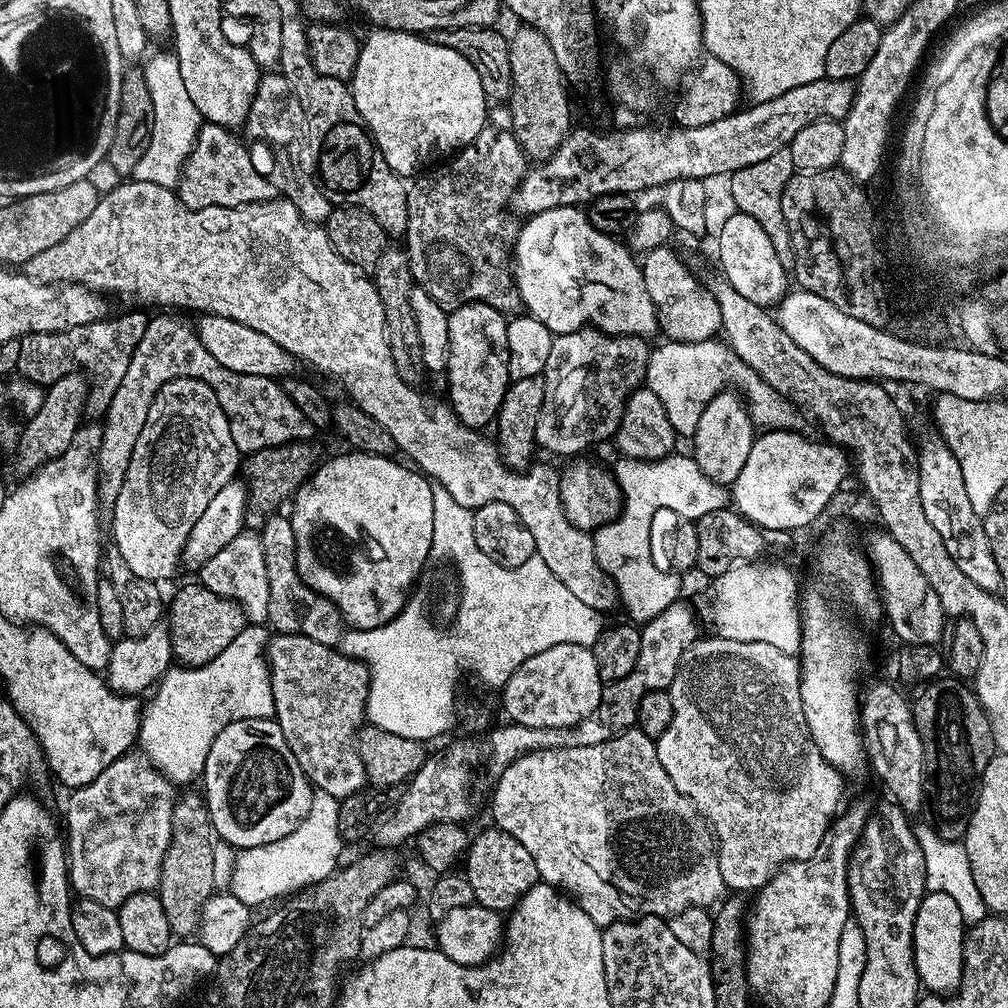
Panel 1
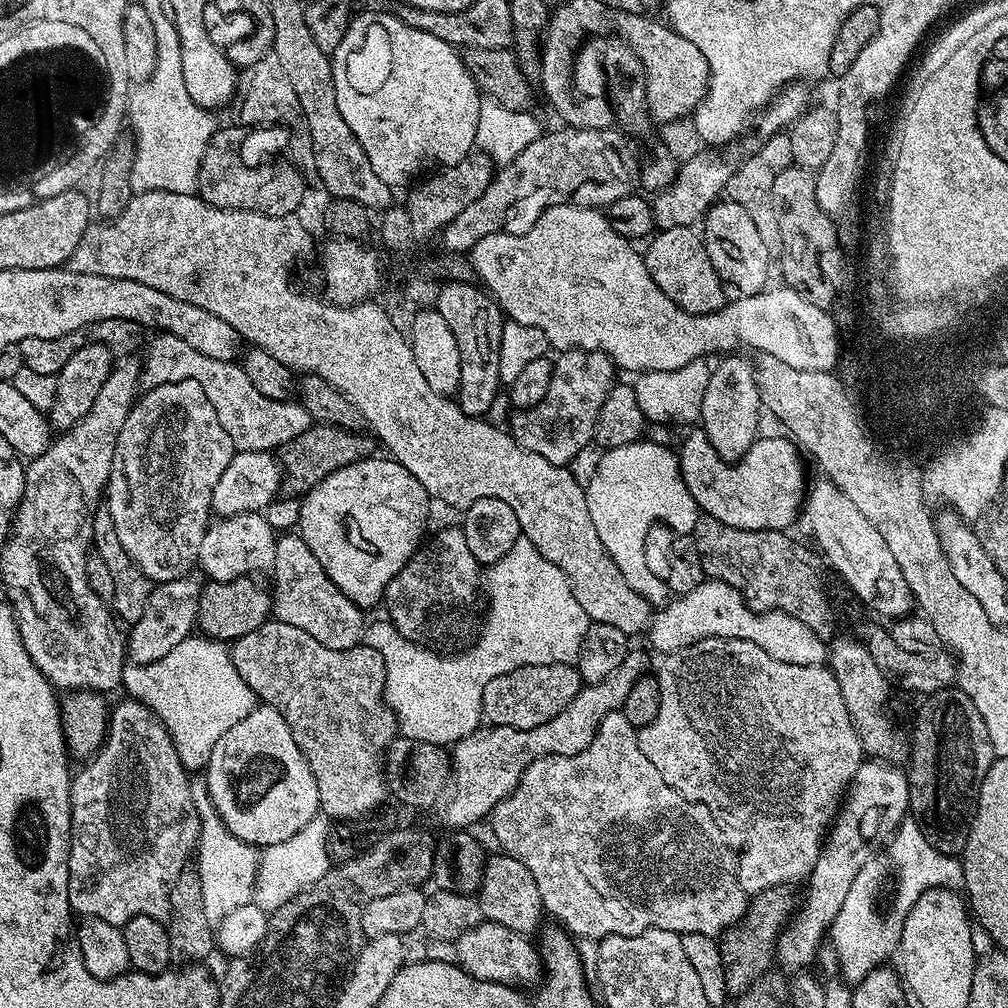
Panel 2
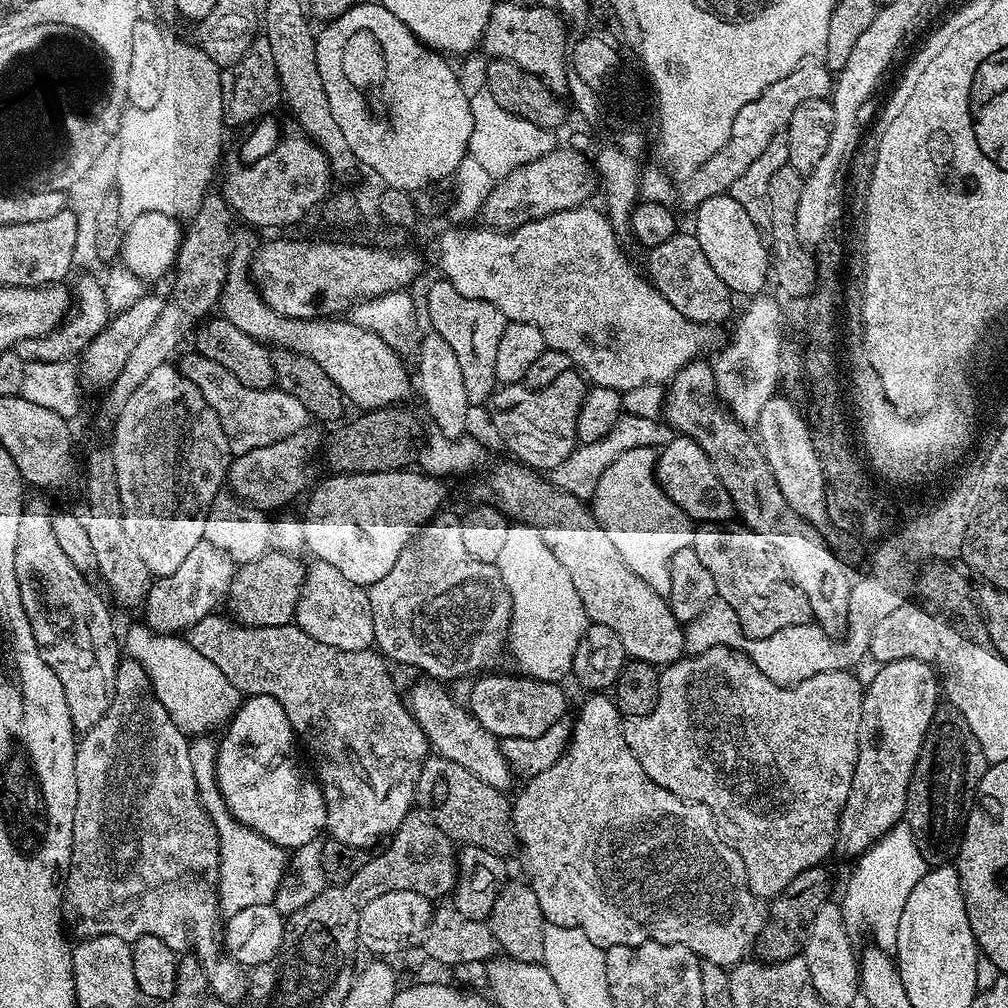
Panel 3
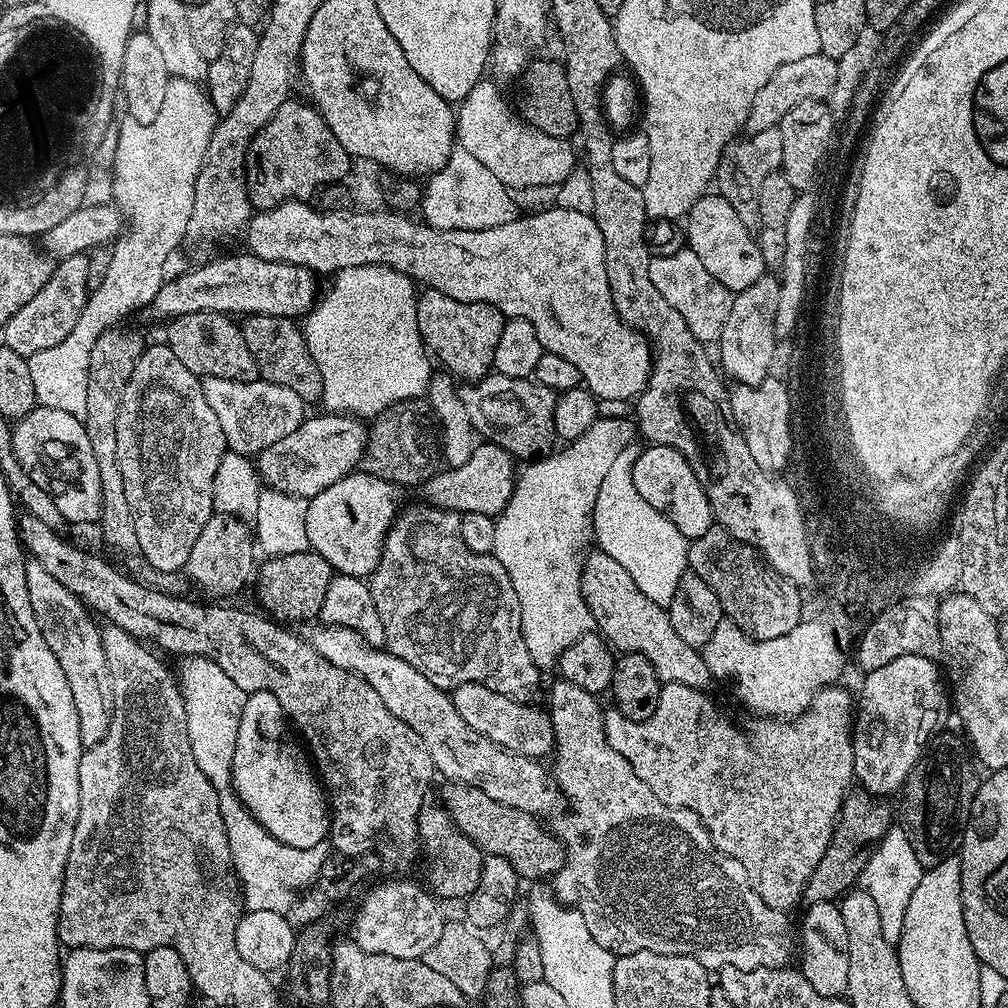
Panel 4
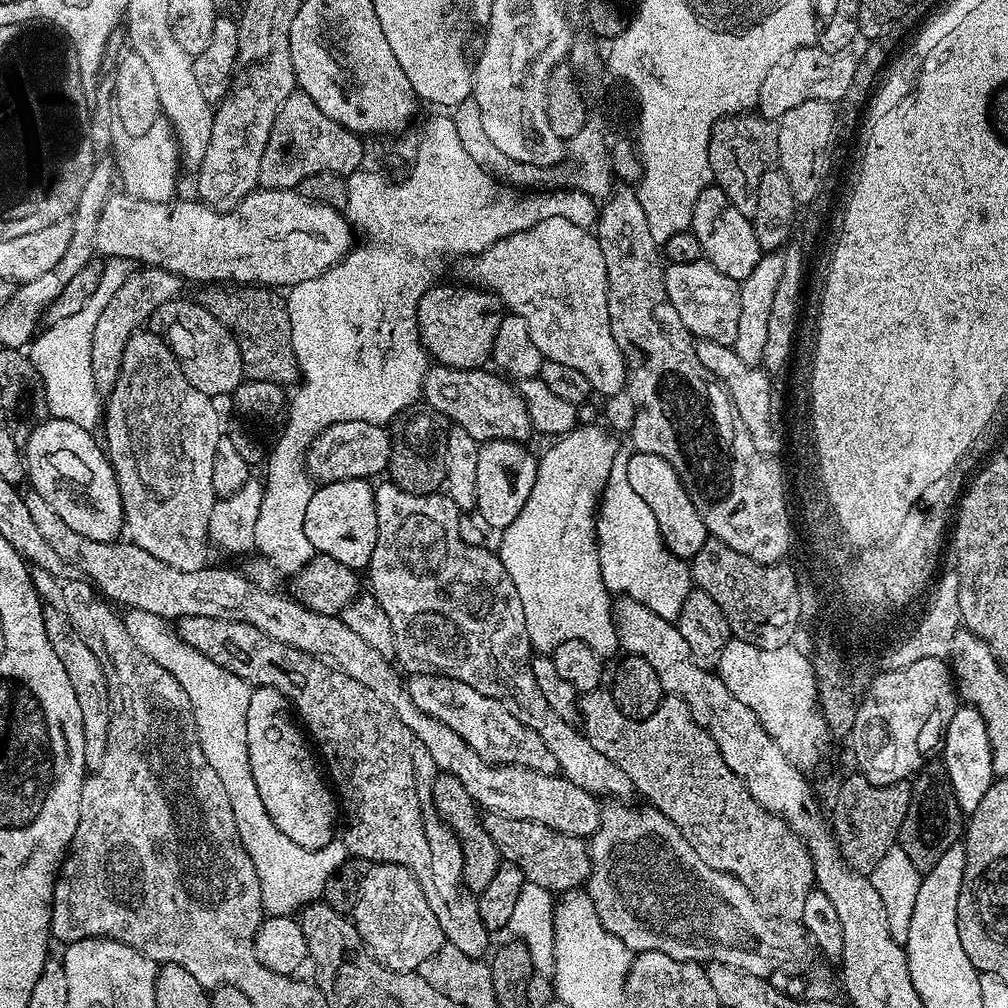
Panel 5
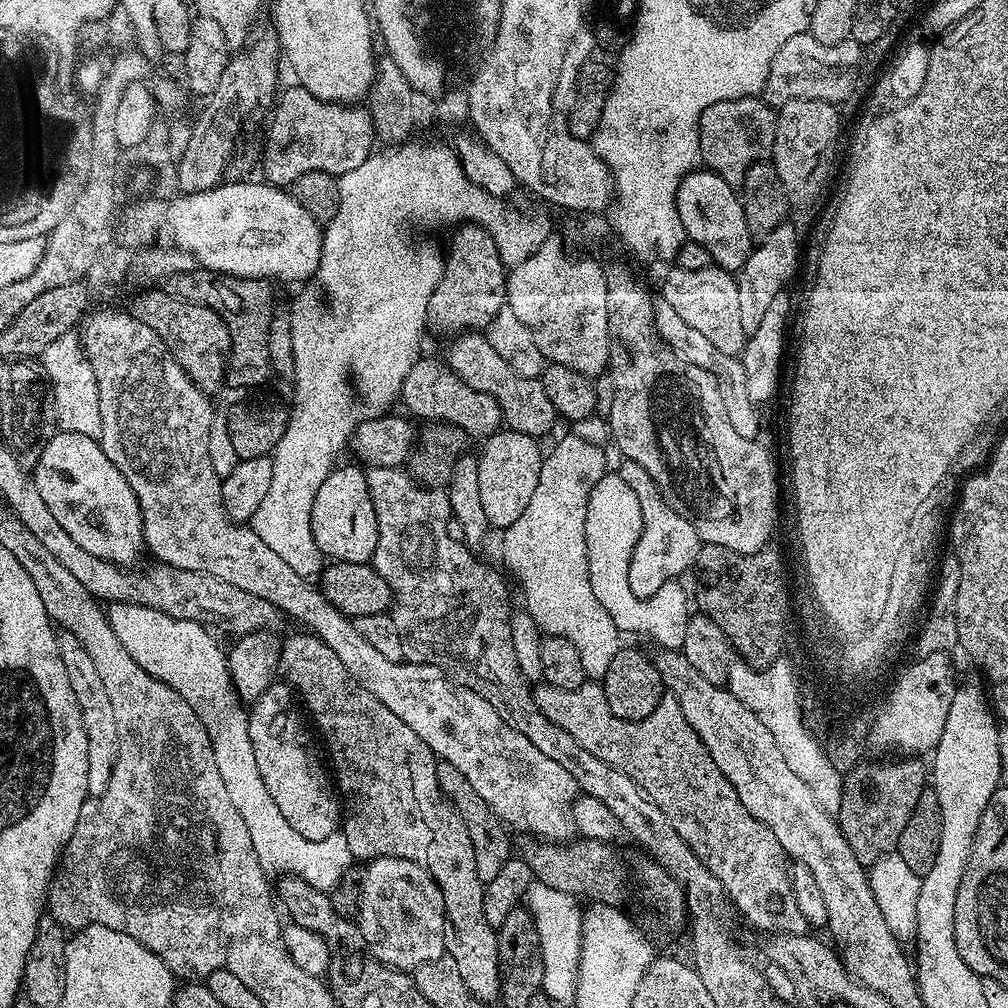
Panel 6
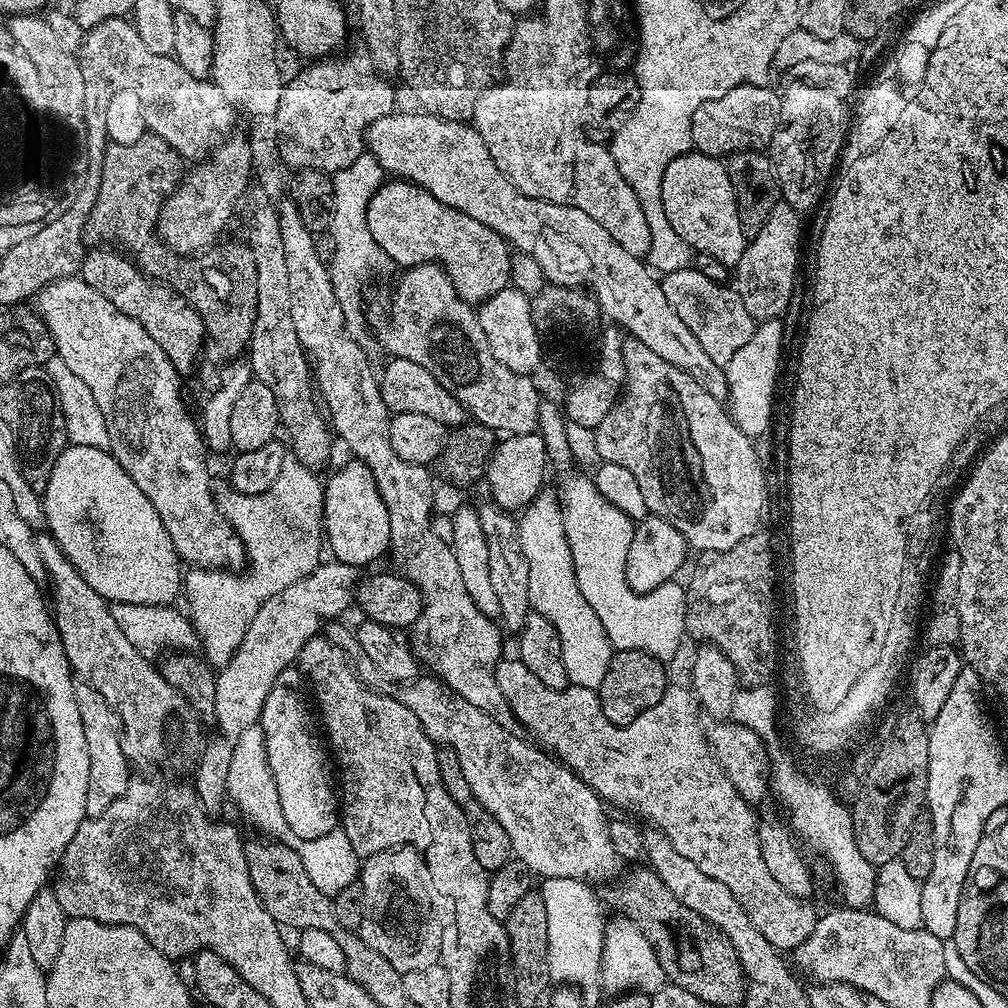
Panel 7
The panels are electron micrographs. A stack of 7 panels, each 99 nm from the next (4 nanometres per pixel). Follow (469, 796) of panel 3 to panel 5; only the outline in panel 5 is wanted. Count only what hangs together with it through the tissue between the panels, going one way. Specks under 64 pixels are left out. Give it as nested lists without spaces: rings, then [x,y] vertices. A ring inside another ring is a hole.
[[[495,814],[485,815],[484,825],[490,838],[494,838],[494,846],[498,846],[501,857],[507,863],[516,864],[527,883],[542,886],[553,894],[570,892],[587,885],[591,874],[591,854],[589,845],[581,837],[562,834],[538,822]]]

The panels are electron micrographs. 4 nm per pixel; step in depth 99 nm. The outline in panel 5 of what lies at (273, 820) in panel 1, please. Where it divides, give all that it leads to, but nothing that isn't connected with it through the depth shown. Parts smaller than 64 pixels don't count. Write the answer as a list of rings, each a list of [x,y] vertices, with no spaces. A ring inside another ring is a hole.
[[[259,686],[252,688],[250,706],[246,706],[246,746],[250,754],[250,772],[254,774],[254,783],[258,786],[262,806],[266,806],[266,814],[274,818],[274,826],[278,826],[286,838],[298,842],[298,846],[306,846],[306,850],[318,850],[329,844],[338,832],[338,796],[333,785],[326,779],[325,769],[313,745],[294,719],[292,705],[278,690]]]

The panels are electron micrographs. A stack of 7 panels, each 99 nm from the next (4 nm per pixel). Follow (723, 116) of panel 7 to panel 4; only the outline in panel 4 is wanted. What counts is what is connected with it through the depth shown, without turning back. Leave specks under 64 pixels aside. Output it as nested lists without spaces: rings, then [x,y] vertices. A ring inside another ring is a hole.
[[[779,127],[767,128],[761,132],[741,135],[727,144],[722,158],[716,167],[714,184],[719,195],[734,206],[738,218],[742,218],[742,226],[746,226],[754,234],[760,231],[760,215],[758,214],[758,193],[762,190],[762,182],[771,172],[781,171],[782,162],[782,134]]]

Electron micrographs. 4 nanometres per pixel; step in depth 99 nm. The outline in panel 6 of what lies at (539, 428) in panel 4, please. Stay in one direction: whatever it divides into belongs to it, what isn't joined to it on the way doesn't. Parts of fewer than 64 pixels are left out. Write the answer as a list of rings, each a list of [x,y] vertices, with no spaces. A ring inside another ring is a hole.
[[[421,358],[412,367],[410,374],[406,374],[406,382],[400,391],[400,400],[413,412],[413,417],[421,416],[421,421],[424,422],[453,424],[472,438],[487,438],[502,424],[498,402],[494,402],[490,394],[474,390],[474,386],[466,386],[466,382],[462,382],[462,378],[458,378],[458,374],[454,374],[443,359]]]

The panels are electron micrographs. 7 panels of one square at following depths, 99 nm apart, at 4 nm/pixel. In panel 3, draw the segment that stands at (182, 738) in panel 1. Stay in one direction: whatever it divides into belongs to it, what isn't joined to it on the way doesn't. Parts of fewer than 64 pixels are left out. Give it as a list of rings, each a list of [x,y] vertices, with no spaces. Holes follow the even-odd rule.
[[[137,622],[137,624],[129,626],[125,636],[123,633],[122,648],[127,659],[143,666],[150,678],[158,702],[162,702],[162,706],[166,706],[170,718],[174,718],[174,722],[189,737],[195,738],[215,733],[215,728],[223,729],[242,703],[242,693],[233,686],[230,678],[226,678],[226,674],[222,674],[222,670],[218,670],[218,666],[214,666],[214,662],[210,658],[198,654],[198,650],[194,650],[194,646],[190,646],[187,639],[181,638],[179,635],[153,634],[146,624]]]

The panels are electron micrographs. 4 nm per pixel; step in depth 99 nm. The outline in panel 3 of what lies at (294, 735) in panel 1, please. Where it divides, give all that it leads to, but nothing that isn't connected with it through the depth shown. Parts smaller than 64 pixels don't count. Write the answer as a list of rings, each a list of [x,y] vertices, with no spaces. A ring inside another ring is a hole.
[[[220,614],[207,616],[202,618],[202,622],[198,622],[188,629],[186,633],[188,644],[194,646],[194,650],[198,650],[198,654],[210,658],[214,662],[214,666],[218,666],[218,670],[222,670],[222,674],[226,674],[226,678],[230,678],[230,682],[239,692],[248,696],[269,696],[280,703],[282,710],[286,710],[286,718],[290,722],[293,733],[298,737],[299,743],[303,747],[304,744],[308,747],[308,752],[312,755],[313,762],[316,763],[314,776],[320,785],[320,789],[324,791],[327,835],[338,842],[346,842],[346,846],[364,848],[369,846],[368,844],[374,843],[379,836],[388,838],[395,834],[402,818],[406,818],[406,814],[411,812],[414,807],[414,801],[418,796],[416,783],[420,777],[420,768],[430,755],[430,745],[426,734],[418,726],[418,722],[413,718],[412,713],[409,712],[401,693],[399,696],[396,693],[395,686],[392,685],[392,672],[388,669],[390,667],[389,661],[381,656],[379,651],[372,648],[351,652],[350,650],[338,650],[334,646],[326,646],[326,642],[318,642],[318,638],[310,638],[310,634],[306,634],[301,628],[296,627],[295,623],[286,626],[245,628],[223,615],[221,616]]]

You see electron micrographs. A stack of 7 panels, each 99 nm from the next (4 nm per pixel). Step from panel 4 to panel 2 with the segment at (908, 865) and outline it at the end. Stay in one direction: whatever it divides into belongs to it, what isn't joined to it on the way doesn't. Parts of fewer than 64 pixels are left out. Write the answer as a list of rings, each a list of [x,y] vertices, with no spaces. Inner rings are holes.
[[[911,814],[904,817],[888,848],[888,860],[896,871],[896,897],[892,900],[892,908],[897,914],[909,912],[918,902],[920,893],[925,888],[951,888],[960,890],[964,887],[964,865],[959,859],[947,856],[947,851],[934,850],[928,839],[920,832],[916,819]],[[869,862],[858,870],[858,878],[850,885],[846,898],[842,901],[842,910],[838,910],[838,918],[834,918],[830,929],[830,946],[836,952],[836,966],[839,979],[849,986],[855,986],[870,974],[870,970],[881,967],[888,955],[893,955],[898,944],[898,932],[888,925],[888,920],[876,909],[876,899],[880,896],[880,883],[884,880],[884,872]]]

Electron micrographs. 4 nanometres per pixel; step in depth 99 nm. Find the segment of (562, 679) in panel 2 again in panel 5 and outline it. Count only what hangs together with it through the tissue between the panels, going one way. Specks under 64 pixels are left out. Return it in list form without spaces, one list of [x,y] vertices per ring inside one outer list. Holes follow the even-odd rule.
[[[412,674],[407,677],[406,687],[418,710],[450,726],[450,730],[457,732],[489,764],[517,764],[539,772],[560,772],[554,754],[546,750],[546,742],[534,730],[530,730],[528,724],[510,714],[502,702],[486,698],[486,694],[478,694],[474,686],[466,686],[466,682],[439,674]]]

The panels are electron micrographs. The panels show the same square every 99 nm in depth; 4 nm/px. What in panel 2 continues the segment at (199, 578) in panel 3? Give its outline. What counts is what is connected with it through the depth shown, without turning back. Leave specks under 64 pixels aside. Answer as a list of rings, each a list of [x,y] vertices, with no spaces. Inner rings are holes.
[[[189,574],[177,580],[166,580],[157,583],[150,594],[150,602],[146,602],[146,610],[142,618],[138,618],[126,632],[126,656],[133,664],[149,664],[158,658],[164,658],[178,646],[187,636],[193,635],[197,627],[196,611],[200,597],[201,581]]]

